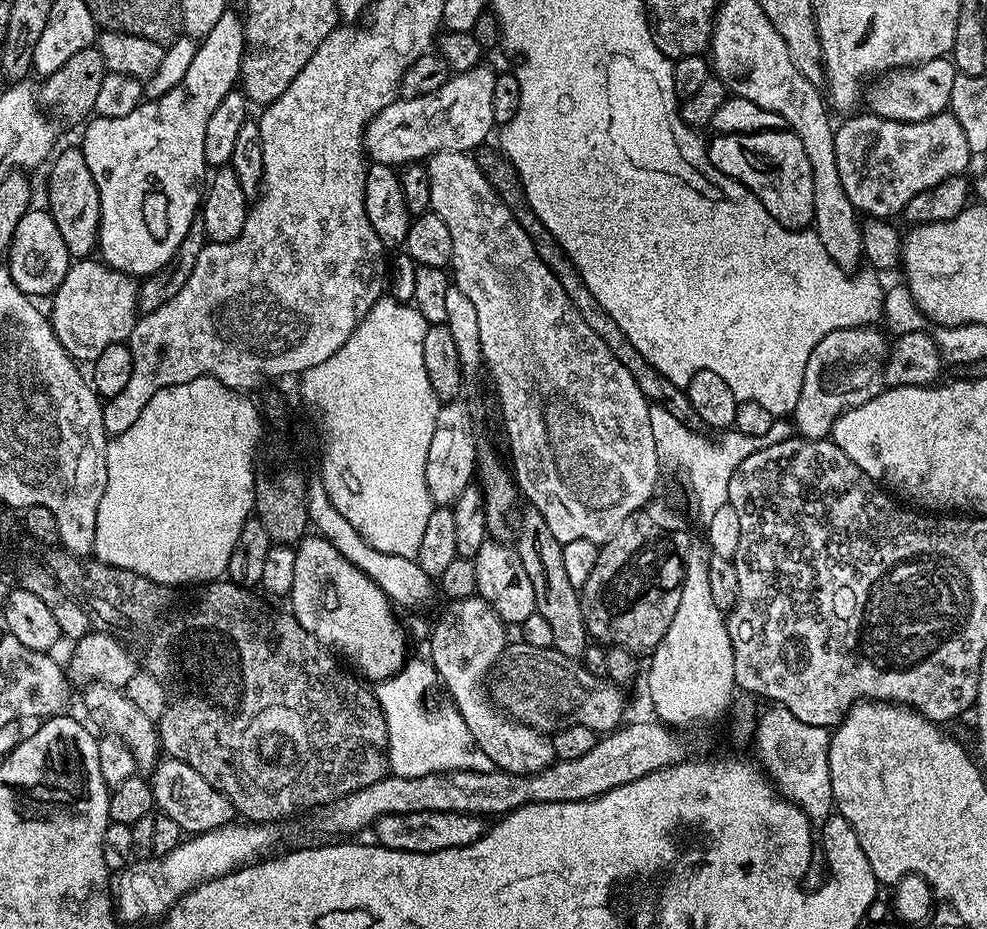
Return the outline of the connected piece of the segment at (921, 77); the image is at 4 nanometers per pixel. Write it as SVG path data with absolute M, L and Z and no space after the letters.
M951 59L927 60L915 66L893 68L875 77L876 88L867 89L871 111L877 116L898 122L922 122L934 118L940 112L949 111L950 90L954 90L954 78L958 75Z

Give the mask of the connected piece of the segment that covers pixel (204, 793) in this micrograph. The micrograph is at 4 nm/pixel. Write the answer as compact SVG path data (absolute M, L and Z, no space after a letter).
M171 758L161 759L150 773L150 783L155 807L166 814L166 818L174 818L181 833L199 834L215 828L225 828L233 823L234 809L230 798L210 786L210 782L206 782L206 778L202 778L202 774L198 774L198 770L194 770L194 766L186 762Z

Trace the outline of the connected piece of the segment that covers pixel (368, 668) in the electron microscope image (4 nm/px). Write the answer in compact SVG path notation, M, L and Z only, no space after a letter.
M307 535L295 551L294 577L288 601L292 604L290 611L299 625L318 638L320 644L329 651L339 657L344 656L361 677L366 676L371 682L388 680L394 673L400 672L408 658L405 655L408 638L399 619L395 618L393 605L384 591L358 567L346 560L324 537Z

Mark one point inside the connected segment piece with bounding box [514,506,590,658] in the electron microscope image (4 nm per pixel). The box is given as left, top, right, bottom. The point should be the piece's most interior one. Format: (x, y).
(541, 553)

